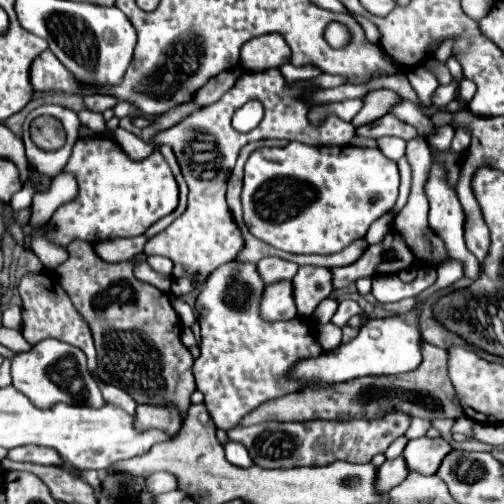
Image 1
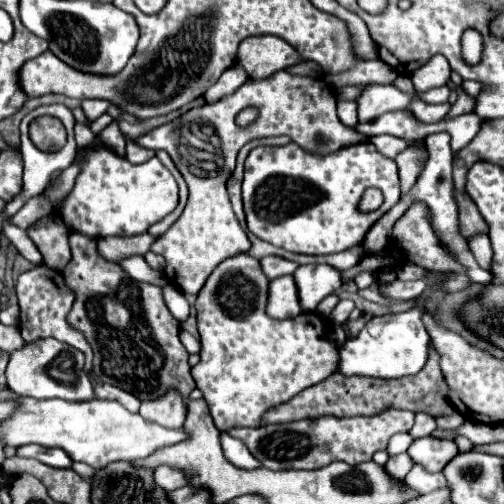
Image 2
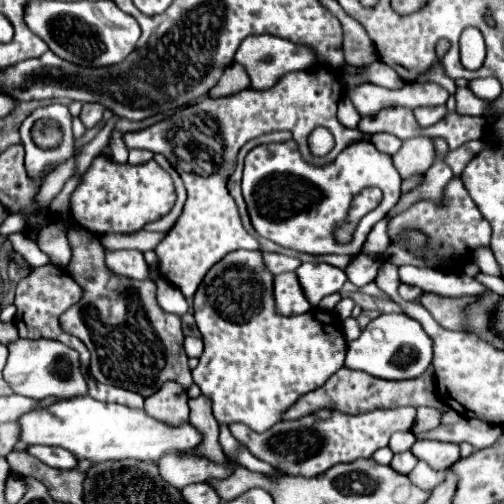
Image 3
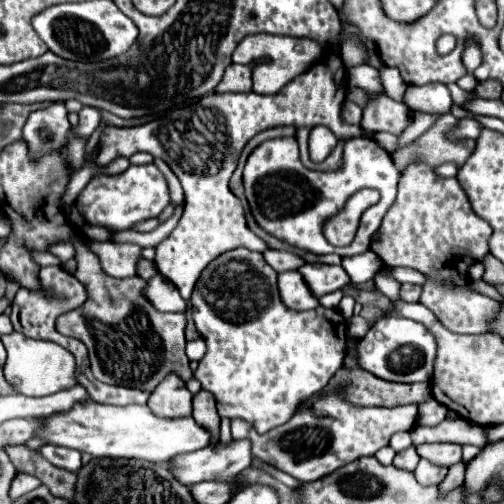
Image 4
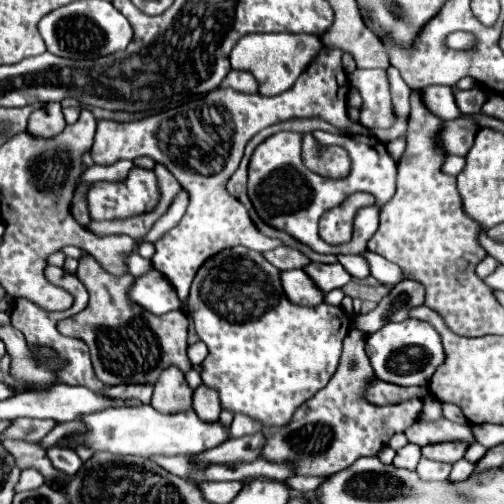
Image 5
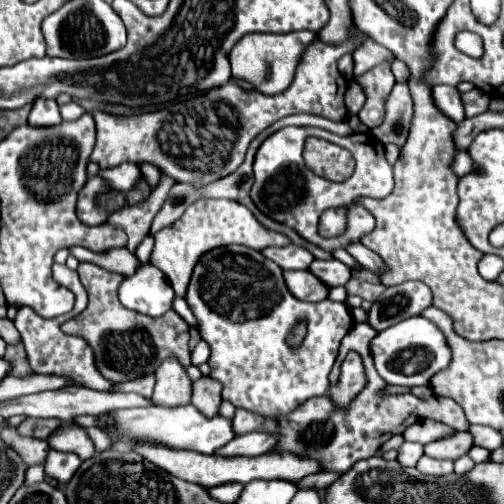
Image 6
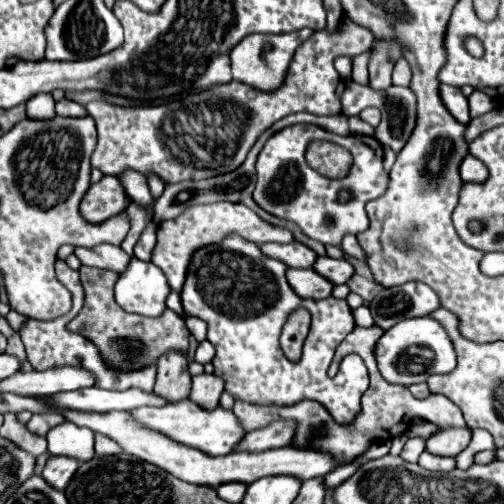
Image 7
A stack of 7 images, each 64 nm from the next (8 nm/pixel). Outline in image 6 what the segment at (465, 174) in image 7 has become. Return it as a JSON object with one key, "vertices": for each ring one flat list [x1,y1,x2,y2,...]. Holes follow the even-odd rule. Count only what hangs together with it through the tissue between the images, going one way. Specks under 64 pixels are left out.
{"vertices":[[458,152,456,160,454,160,454,172,456,174,468,174,474,170,474,162,470,160,468,152]]}

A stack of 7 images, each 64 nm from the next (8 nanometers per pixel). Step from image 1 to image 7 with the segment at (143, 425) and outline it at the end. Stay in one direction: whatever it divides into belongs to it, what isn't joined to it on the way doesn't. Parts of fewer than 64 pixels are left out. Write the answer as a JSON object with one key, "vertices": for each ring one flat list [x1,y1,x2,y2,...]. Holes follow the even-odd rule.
{"vertices":[[166,352,158,360,158,378,154,392,166,402,180,402,188,398,192,376,188,372,188,358,178,352]]}

